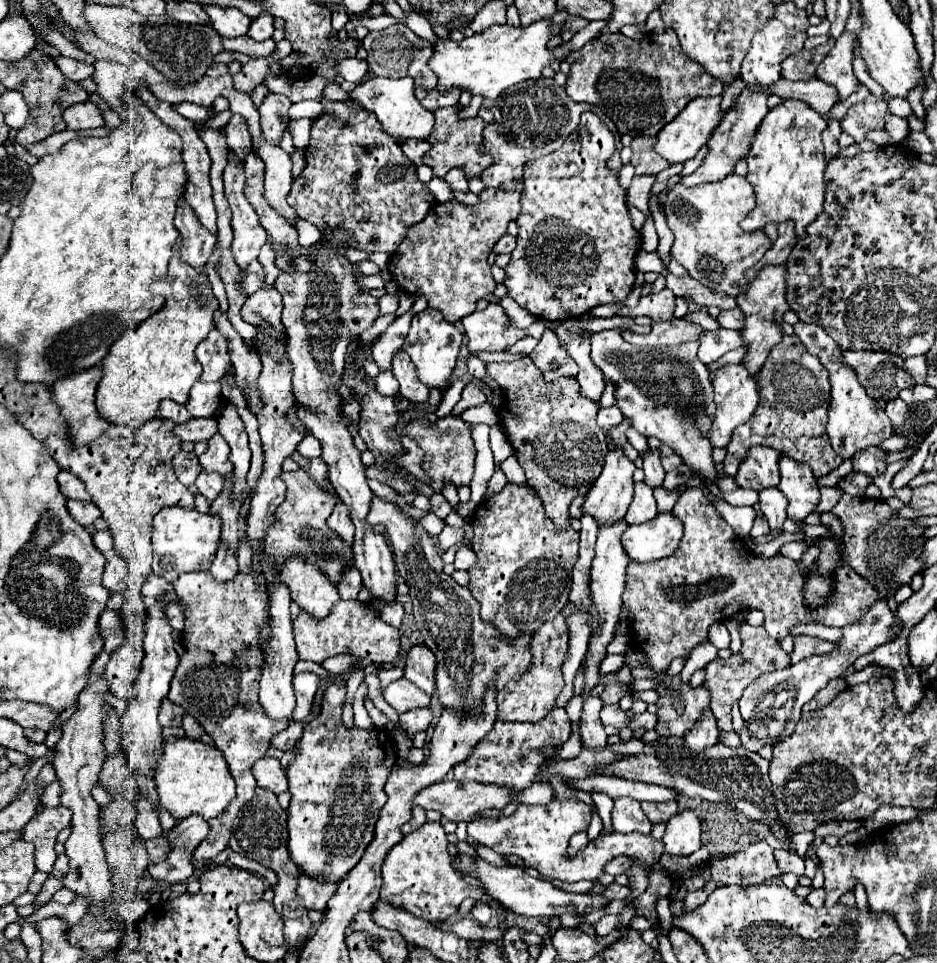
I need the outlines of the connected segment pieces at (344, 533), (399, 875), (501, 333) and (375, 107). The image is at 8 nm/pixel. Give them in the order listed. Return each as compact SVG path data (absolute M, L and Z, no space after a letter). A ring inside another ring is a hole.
M343 502L335 504L333 514L327 520L327 526L331 530L335 530L339 534L339 538L343 538L343 542L347 542L347 546L353 546L353 532L355 532L355 528L351 526L351 518L349 518L347 506Z
M425 822L417 832L405 834L383 862L383 886L379 898L429 922L441 922L449 914L457 912L465 898L475 896L475 888L463 882L455 872L447 846L449 840L441 822Z
M497 302L489 304L485 310L471 312L461 322L469 338L471 352L501 352L523 336L530 335L539 340L546 330L542 320L534 322L527 329L517 328Z
M371 78L363 84L357 84L351 92L351 100L359 102L363 108L371 110L377 114L383 130L393 136L395 140L405 140L405 138L415 138L415 140L425 140L431 130L433 130L433 112L421 106L419 98L415 96L415 82L413 78Z

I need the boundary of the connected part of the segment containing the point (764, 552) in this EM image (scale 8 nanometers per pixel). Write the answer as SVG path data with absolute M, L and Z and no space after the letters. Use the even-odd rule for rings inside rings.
M783 531L776 539L768 543L757 544L753 553L755 556L759 556L761 558L769 558L779 553L781 547L786 543L797 540L804 540L804 535L801 532L790 533Z

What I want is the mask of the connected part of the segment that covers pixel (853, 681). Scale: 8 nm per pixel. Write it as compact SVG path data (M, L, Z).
M874 663L866 666L860 671L856 671L849 675L846 679L849 685L856 685L869 681L869 679L876 673L880 672L883 676L890 676L890 671Z

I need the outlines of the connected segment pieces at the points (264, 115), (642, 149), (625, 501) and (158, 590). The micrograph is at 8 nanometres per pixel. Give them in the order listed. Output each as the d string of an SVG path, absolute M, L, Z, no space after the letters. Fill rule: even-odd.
M269 92L263 100L263 104L259 106L259 114L261 114L261 128L263 128L263 136L275 144L279 144L283 130L289 124L289 114L287 110L291 108L291 100L283 94L275 94Z
M633 138L631 150L633 150L631 164L635 166L637 176L643 176L643 174L655 176L661 170L671 166L671 162L663 162L663 158L655 154L655 138Z
M623 418L621 424L605 430L605 436L609 436L613 440L613 450L607 454L601 476L595 480L593 488L587 494L587 500L583 504L583 512L595 516L597 524L609 524L609 522L621 520L625 516L625 512L627 512L627 506L631 504L631 498L633 498L633 478L631 476L633 476L635 464L625 456L625 444L627 444L625 432L629 428L631 428L631 420Z
M149 574L147 582L143 582L143 590L141 590L143 596L159 598L159 596L163 596L165 592L167 592L167 596L165 596L167 600L177 602L177 598L175 598L175 594L173 594L173 586L171 586L171 582L167 582L165 578L159 578L159 576L155 576L155 574Z

